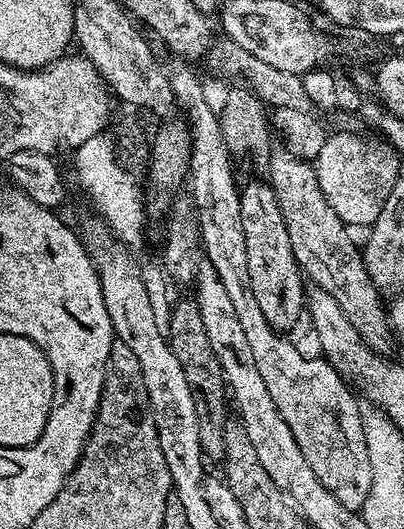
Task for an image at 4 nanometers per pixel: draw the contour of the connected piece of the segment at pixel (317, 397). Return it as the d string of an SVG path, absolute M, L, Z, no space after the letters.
M173 59L171 72L171 84L173 94L175 96L175 103L181 108L184 107L188 111L186 115L186 123L188 131L192 133L192 153L190 154L190 166L188 167L188 179L186 186L188 190L192 190L192 200L196 203L194 207L194 215L196 223L200 225L200 243L202 245L202 252L205 252L206 263L214 266L214 270L218 270L218 278L222 278L222 286L226 286L226 295L230 297L231 304L234 305L234 310L238 317L238 322L242 325L242 330L246 334L246 343L250 345L250 351L254 357L254 363L258 366L258 371L262 374L262 382L266 382L266 387L270 390L270 398L274 398L274 406L278 406L278 414L282 414L282 418L286 418L286 426L290 426L290 434L294 434L294 442L298 442L298 450L302 450L302 454L306 458L306 462L310 462L310 470L314 470L314 474L318 474L318 482L322 482L322 486L326 486L326 490L330 490L330 494L334 494L334 498L338 498L338 502L342 502L342 506L347 508L360 509L366 502L366 494L370 494L370 457L366 451L366 430L362 430L362 414L360 413L361 401L356 400L354 393L348 389L349 381L336 369L335 364L328 363L327 359L319 358L315 360L312 356L303 356L294 345L288 341L287 335L281 334L273 330L270 322L266 322L266 318L262 315L262 310L258 307L258 301L254 298L254 290L250 290L250 270L246 266L246 234L242 234L242 212L240 206L240 188L236 180L232 177L232 163L233 157L230 155L228 147L222 142L222 130L220 129L220 117L217 109L212 108L212 100L208 97L208 92L204 89L204 84L191 72L189 65L183 59Z

